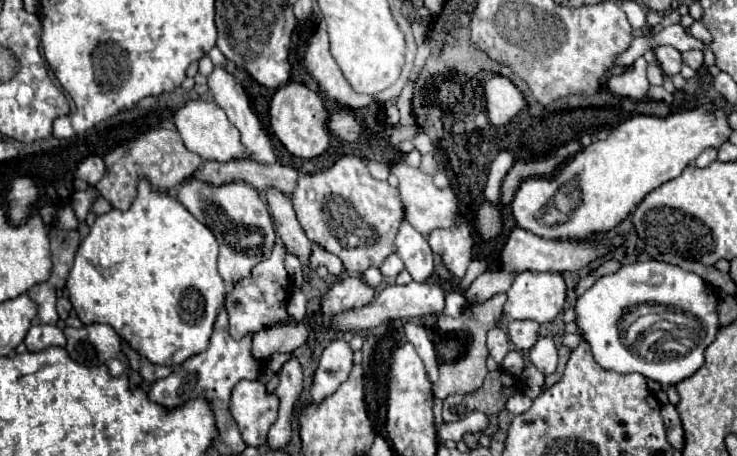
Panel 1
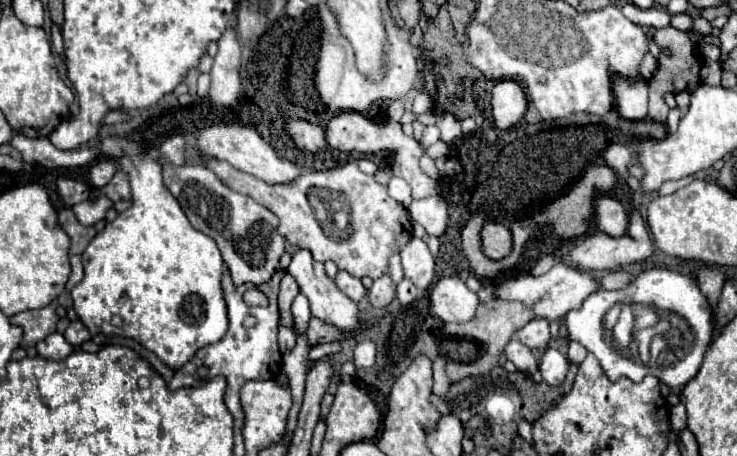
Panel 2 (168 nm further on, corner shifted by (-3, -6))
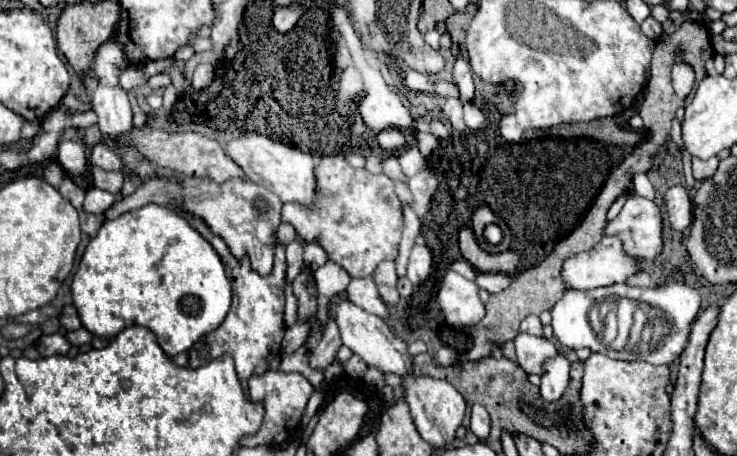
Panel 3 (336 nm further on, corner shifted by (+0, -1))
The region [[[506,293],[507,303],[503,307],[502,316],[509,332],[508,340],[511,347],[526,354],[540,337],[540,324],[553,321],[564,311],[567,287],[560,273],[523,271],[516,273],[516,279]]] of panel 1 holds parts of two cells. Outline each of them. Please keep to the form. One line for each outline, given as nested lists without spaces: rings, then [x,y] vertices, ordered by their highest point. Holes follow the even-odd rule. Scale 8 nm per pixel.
[[[523,271],[516,273],[516,279],[506,293],[507,303],[502,310],[505,321],[533,320],[541,324],[553,321],[564,311],[567,287],[560,273]]]
[[[508,320],[505,321],[508,328],[508,340],[511,347],[526,354],[537,341],[540,324],[533,320]]]

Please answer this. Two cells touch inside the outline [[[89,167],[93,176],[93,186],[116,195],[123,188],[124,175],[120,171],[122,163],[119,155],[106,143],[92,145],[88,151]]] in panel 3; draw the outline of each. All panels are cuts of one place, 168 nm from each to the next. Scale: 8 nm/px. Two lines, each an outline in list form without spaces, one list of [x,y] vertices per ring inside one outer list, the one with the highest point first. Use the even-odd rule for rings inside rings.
[[[97,143],[92,145],[88,151],[89,164],[105,171],[120,171],[122,163],[119,155],[111,150],[106,143]]]
[[[89,167],[93,176],[93,186],[116,195],[123,188],[124,175],[121,171],[105,171],[97,167]]]

